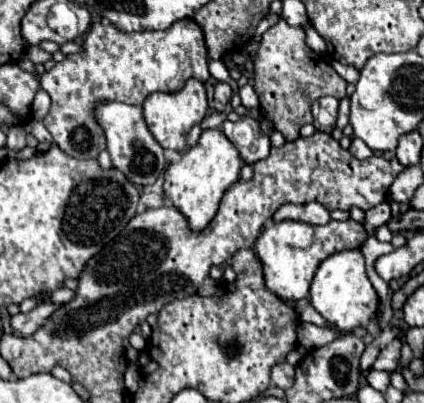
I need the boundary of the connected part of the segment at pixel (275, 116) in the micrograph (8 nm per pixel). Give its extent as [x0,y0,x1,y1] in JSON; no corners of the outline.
[255,19,347,141]

